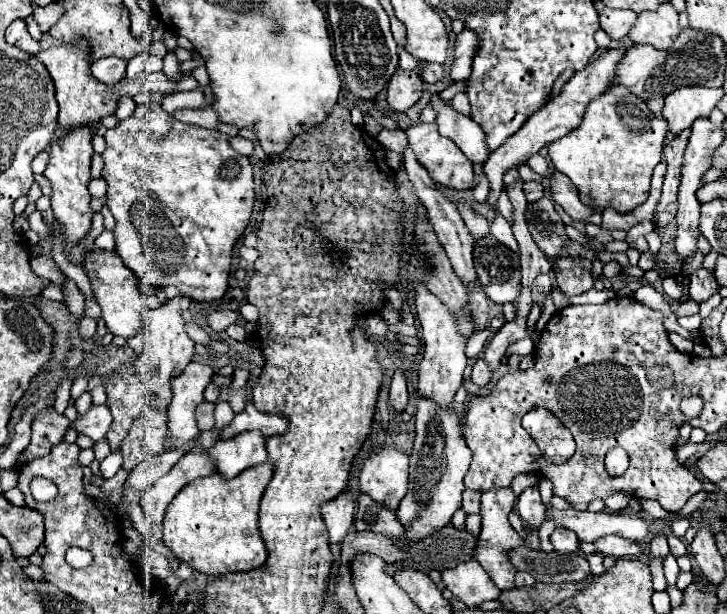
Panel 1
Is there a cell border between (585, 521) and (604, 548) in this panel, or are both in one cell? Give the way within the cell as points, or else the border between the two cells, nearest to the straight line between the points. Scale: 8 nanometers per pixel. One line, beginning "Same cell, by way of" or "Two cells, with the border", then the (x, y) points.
Two cells, with the border (593, 542), (593, 540), (599, 539), (600, 537), (606, 535), (617, 535), (618, 537), (623, 537), (624, 539), (631, 539), (633, 542), (639, 544)

